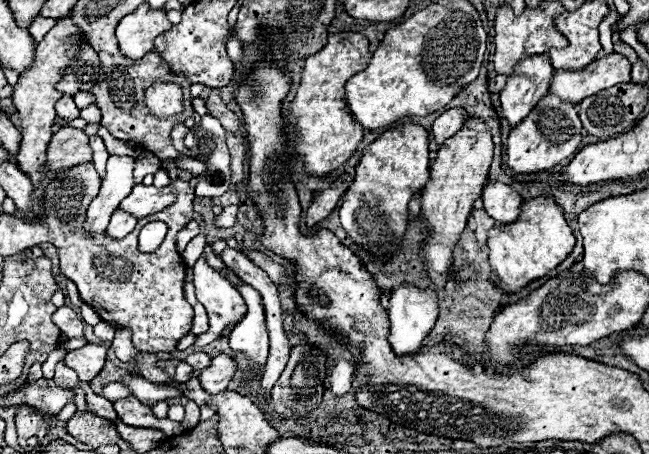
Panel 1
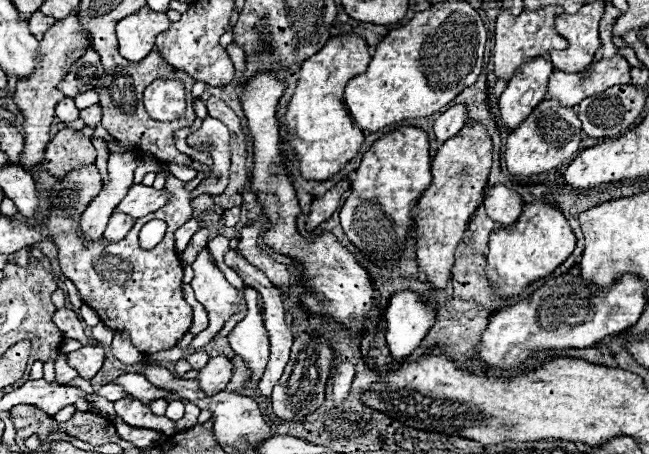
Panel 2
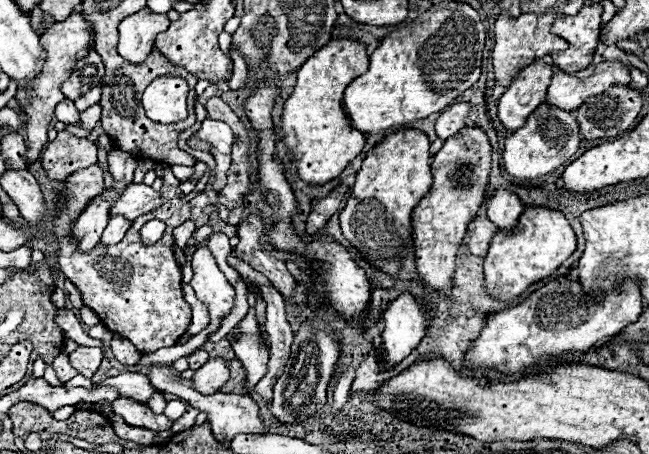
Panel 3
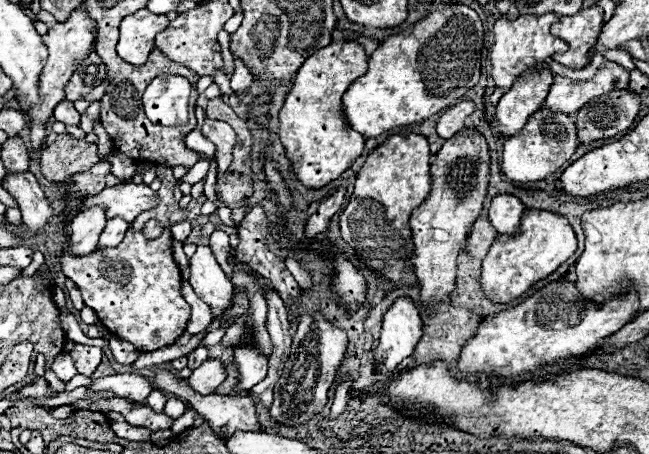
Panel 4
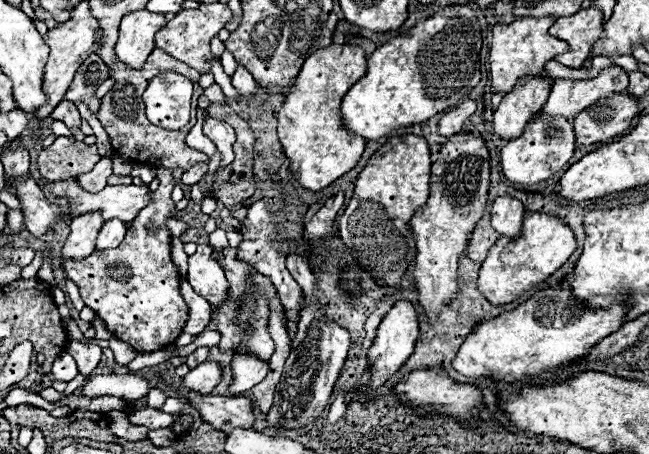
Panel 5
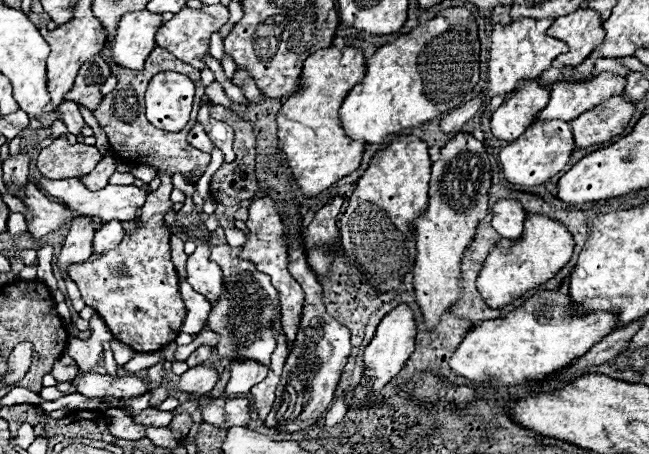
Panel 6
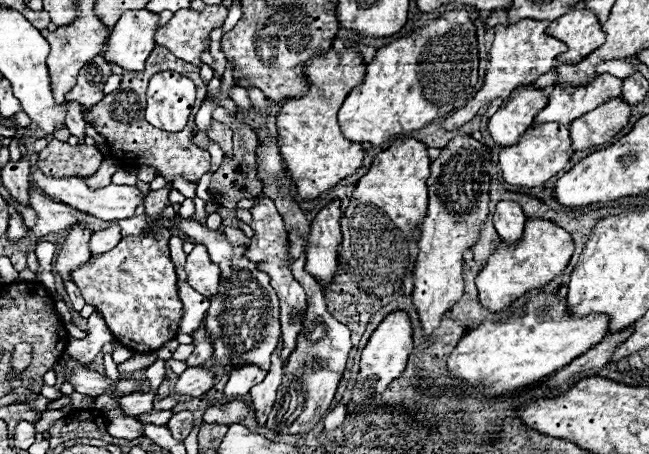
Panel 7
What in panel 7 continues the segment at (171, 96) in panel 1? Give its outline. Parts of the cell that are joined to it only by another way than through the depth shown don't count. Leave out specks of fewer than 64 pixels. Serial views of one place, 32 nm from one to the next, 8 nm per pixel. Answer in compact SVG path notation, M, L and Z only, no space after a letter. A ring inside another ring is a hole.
M154 74L146 92L146 120L166 132L180 132L194 104L194 82L182 74Z

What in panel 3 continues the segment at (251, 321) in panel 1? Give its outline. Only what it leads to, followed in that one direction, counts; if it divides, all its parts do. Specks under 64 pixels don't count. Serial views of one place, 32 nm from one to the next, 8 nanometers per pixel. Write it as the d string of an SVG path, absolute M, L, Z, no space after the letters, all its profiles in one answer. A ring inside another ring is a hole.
M248 290L248 316L236 326L236 334L232 336L230 344L236 352L236 358L246 368L246 386L254 386L260 378L264 378L266 364L268 364L268 348L262 336L262 326L256 320L256 292Z

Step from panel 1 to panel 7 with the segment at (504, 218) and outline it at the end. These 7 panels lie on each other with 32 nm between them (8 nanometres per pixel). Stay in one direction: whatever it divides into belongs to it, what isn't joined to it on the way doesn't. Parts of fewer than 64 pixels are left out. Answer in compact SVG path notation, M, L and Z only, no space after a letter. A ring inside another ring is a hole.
M500 200L494 210L494 228L500 234L502 242L516 242L522 238L526 214L522 212L518 202L512 200Z

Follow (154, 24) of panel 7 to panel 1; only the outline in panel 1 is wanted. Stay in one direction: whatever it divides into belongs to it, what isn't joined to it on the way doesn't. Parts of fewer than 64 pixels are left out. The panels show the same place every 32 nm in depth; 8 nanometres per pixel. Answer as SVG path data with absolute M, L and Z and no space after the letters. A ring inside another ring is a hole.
M148 2L140 4L116 26L122 54L132 60L140 60L154 48L154 38L162 32L168 32L168 28L172 28L172 22L164 10L150 8Z

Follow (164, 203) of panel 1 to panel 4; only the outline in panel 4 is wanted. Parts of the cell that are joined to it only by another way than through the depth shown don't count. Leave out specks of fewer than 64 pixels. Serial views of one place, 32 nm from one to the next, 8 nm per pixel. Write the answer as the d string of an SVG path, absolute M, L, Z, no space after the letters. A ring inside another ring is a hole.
M130 182L130 184L118 186L118 188L116 186L104 188L100 194L84 198L82 210L88 210L88 208L100 206L100 204L106 206L106 218L122 216L124 220L132 222L138 214L154 208L158 204L158 196L150 186Z

